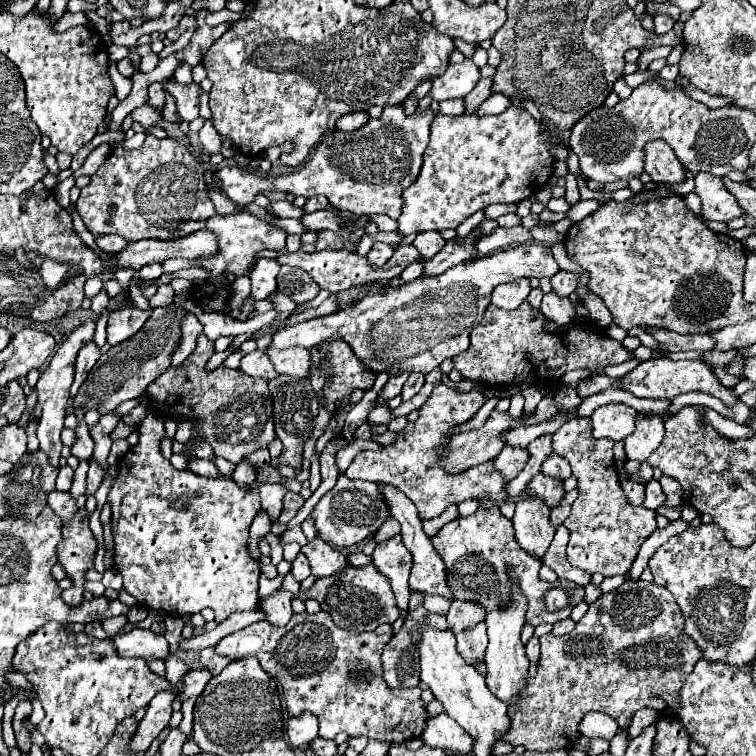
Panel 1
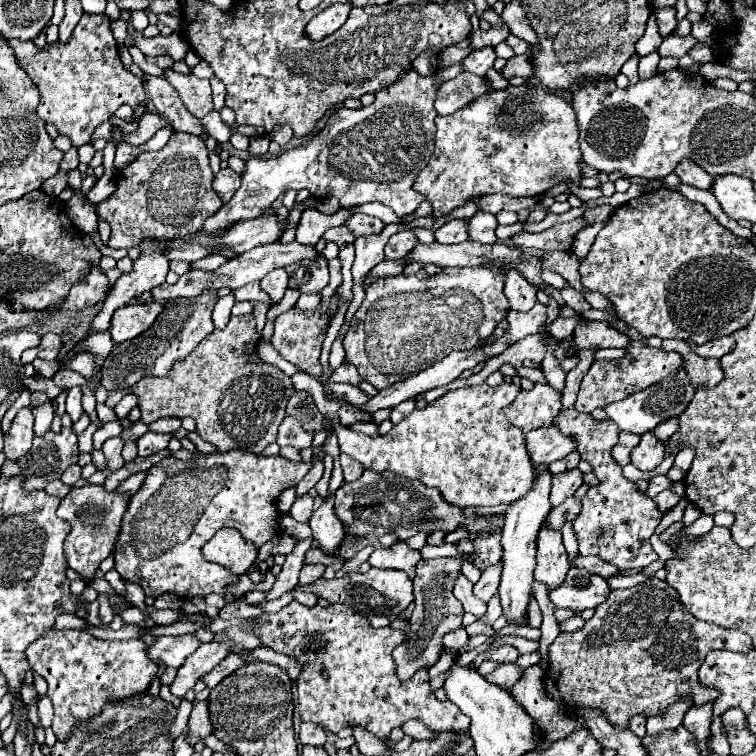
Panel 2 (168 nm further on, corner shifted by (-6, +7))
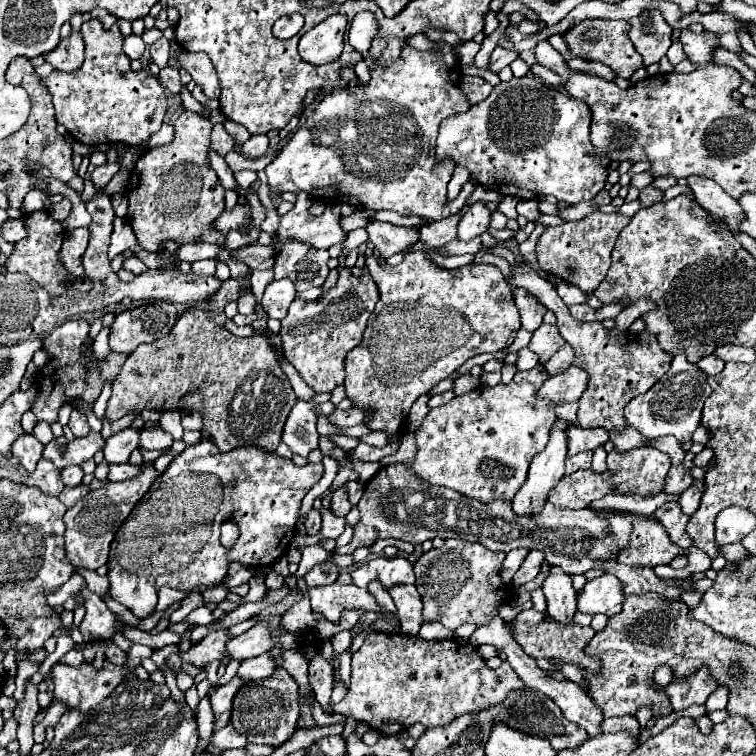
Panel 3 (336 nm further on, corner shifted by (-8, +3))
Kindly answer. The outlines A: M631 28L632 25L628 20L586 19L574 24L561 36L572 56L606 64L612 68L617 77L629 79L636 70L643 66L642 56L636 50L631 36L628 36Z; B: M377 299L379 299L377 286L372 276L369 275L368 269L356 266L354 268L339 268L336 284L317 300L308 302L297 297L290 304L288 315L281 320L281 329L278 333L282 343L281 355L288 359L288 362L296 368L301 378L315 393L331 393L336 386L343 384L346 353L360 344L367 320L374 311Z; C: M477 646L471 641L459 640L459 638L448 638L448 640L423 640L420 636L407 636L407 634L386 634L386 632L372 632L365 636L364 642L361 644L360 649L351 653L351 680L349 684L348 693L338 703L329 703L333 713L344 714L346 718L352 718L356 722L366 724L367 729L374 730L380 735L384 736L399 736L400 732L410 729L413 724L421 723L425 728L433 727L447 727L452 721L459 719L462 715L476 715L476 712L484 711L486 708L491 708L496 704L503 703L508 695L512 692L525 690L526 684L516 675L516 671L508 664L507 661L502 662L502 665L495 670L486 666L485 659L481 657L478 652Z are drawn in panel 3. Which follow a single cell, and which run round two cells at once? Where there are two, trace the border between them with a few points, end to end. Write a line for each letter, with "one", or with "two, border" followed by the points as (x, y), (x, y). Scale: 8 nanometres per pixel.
A: one
B: one
C: one

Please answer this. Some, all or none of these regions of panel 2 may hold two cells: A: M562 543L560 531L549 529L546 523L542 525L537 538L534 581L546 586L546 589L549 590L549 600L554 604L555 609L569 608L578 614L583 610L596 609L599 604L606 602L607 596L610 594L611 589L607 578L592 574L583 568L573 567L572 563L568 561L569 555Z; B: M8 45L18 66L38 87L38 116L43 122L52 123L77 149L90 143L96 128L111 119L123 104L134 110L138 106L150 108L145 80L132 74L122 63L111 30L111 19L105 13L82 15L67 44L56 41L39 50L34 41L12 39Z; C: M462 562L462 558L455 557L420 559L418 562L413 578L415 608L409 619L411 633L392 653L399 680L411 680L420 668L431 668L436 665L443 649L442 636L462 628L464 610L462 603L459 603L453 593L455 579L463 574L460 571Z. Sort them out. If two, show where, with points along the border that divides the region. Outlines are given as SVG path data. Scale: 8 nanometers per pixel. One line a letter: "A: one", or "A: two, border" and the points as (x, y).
A: two, border (572, 566), (566, 573), (564, 581), (549, 591)
B: one
C: one

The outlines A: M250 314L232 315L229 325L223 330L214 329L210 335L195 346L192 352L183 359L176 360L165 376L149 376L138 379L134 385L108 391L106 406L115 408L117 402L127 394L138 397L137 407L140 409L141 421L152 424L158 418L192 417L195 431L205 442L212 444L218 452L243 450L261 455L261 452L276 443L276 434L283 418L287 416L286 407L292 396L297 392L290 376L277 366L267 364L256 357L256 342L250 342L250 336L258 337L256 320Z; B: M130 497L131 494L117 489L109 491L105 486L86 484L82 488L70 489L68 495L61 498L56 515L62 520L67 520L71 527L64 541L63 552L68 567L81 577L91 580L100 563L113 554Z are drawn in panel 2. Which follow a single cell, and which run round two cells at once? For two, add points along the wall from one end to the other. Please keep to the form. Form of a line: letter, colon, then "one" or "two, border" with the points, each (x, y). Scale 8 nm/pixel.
A: one
B: one

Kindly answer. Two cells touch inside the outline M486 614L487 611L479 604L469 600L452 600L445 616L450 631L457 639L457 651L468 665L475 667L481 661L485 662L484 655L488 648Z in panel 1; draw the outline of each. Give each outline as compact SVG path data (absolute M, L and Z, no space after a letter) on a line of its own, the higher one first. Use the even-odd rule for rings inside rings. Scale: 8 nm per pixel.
M452 600L445 617L450 625L450 631L455 636L485 621L486 614L487 611L484 611L484 608L481 608L479 604L474 604L469 600Z
M485 621L455 635L457 651L468 665L477 666L485 662L484 655L488 648L487 626Z

